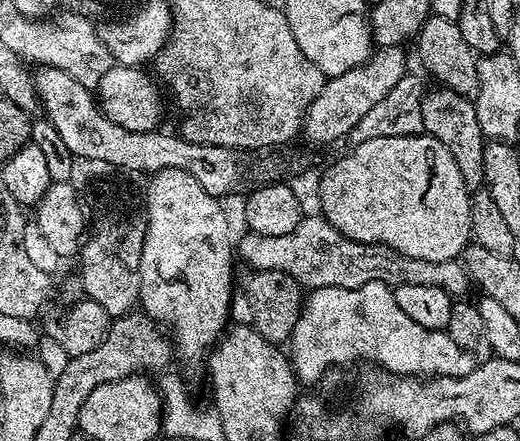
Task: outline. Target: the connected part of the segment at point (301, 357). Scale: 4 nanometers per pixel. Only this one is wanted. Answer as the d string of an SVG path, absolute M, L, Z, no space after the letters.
M368 282L359 288L319 288L318 290L309 290L301 307L299 320L295 324L292 336L289 337L287 353L290 362L293 363L293 372L297 376L297 381L301 384L305 384L305 382L314 382L314 384L320 383L330 370L334 368L345 368L350 364L372 364L381 367L382 370L388 370L390 374L400 376L436 376L439 378L467 376L467 372L471 372L475 365L474 355L468 354L463 348L459 348L459 344L455 344L455 340L451 340L451 336L448 332L422 328L419 324L415 324L415 320L409 319L409 317L399 309L399 304L395 304L393 287L384 286L382 282Z

